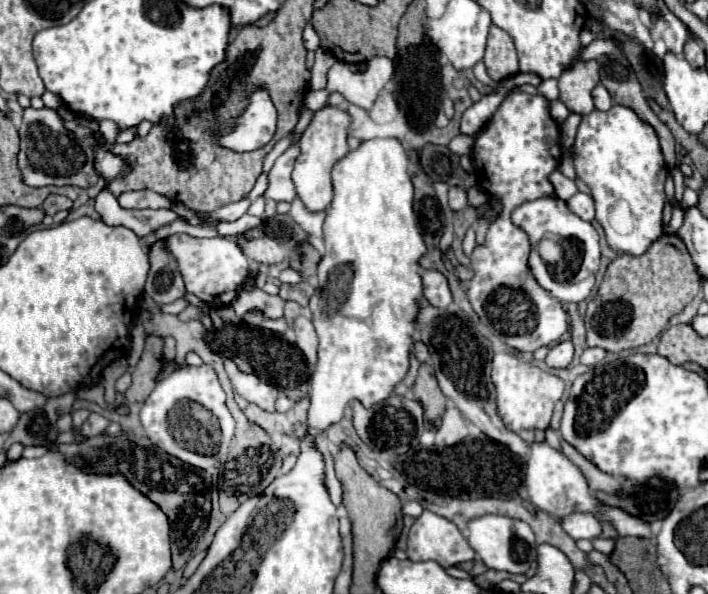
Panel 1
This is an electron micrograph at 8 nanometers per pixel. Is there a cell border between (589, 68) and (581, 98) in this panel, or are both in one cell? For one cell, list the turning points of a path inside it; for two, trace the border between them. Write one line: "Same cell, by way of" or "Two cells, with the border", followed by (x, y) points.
Same cell, by way of (585, 83)

